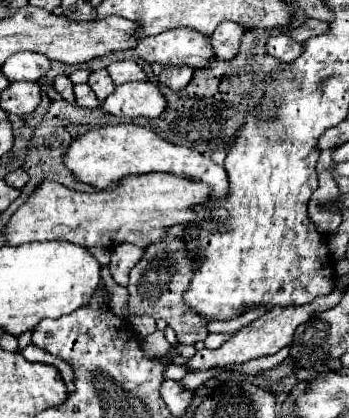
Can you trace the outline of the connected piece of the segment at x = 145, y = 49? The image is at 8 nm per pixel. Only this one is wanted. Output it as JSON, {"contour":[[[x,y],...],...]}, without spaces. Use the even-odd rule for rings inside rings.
{"contour":[[[189,27],[143,37],[135,51],[147,63],[187,65],[191,69],[207,69],[211,59],[215,59],[211,39]]]}

